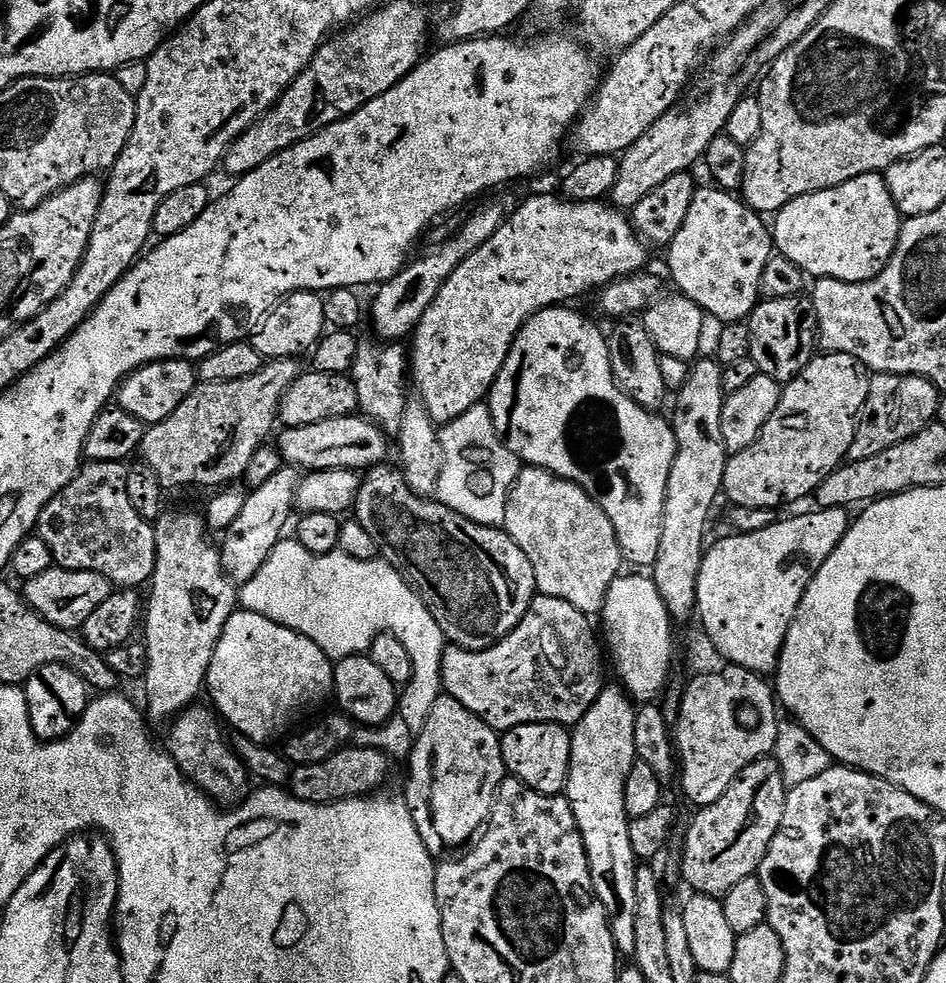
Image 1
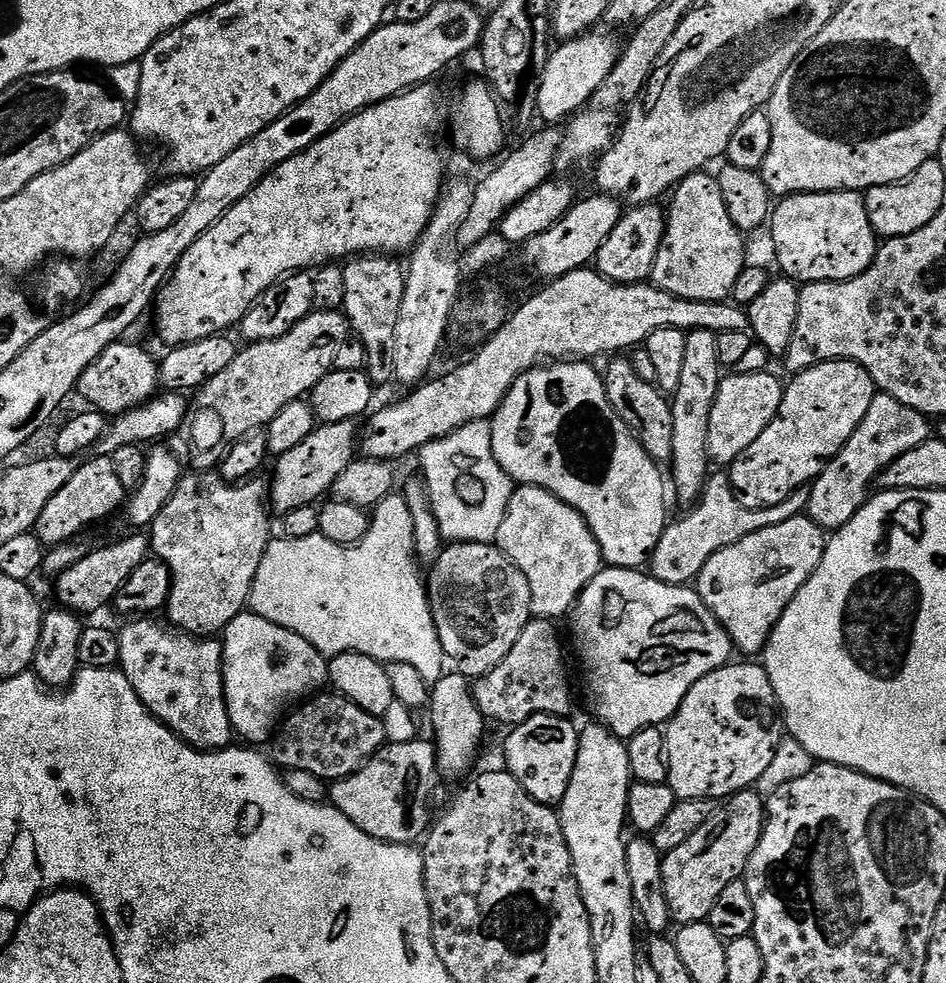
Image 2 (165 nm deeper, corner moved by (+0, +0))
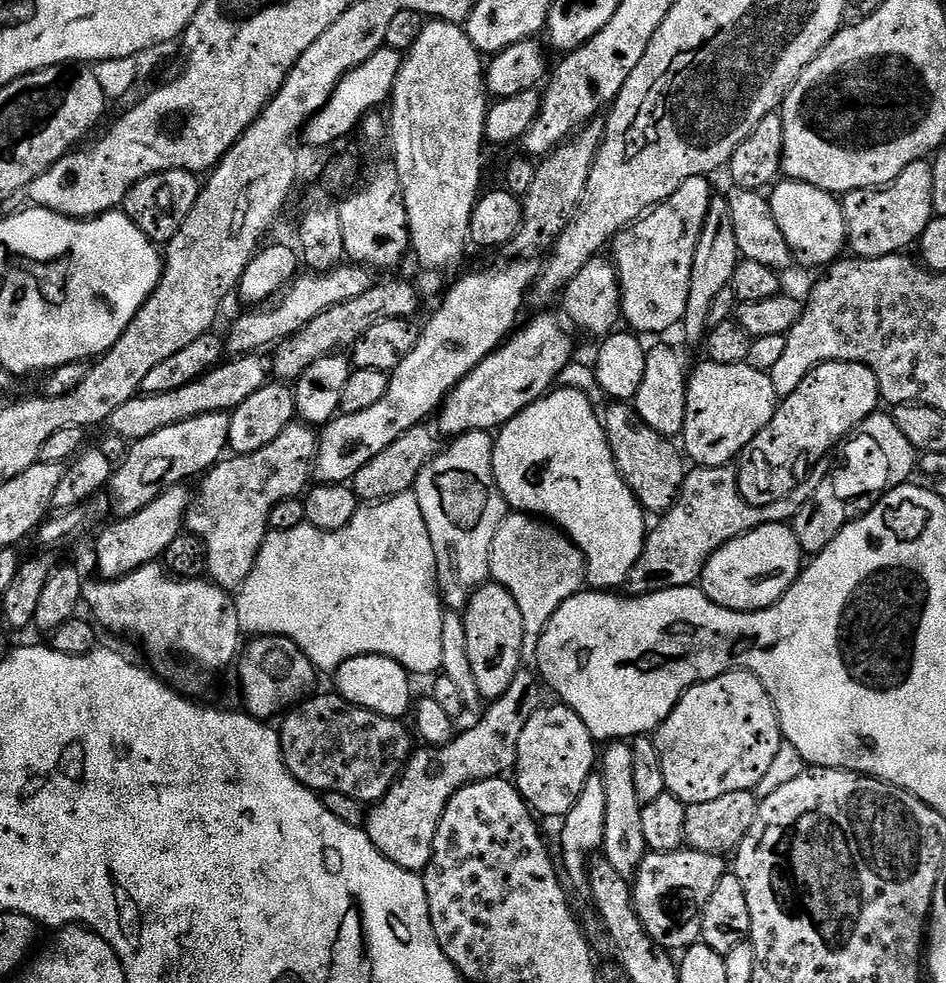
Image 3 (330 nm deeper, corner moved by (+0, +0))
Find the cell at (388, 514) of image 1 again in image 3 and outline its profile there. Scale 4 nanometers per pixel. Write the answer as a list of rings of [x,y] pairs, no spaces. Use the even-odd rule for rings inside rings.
[[[495,582],[483,584],[468,599],[468,607],[463,609],[467,653],[474,679],[480,691],[480,699],[491,702],[502,698],[506,690],[510,690],[510,682],[514,682],[517,672],[521,671],[520,655],[524,652],[526,633],[522,626],[522,613],[518,610],[518,602],[508,590]]]

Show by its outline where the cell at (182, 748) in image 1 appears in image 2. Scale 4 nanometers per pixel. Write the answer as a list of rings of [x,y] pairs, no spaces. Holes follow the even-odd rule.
[[[132,618],[127,621],[128,624],[124,629],[118,632],[118,654],[120,662],[119,671],[123,672],[125,678],[130,682],[130,686],[134,686],[134,694],[138,694],[138,698],[146,706],[146,710],[156,720],[162,721],[166,727],[171,730],[175,736],[185,740],[191,748],[199,748],[202,752],[219,752],[220,749],[229,747],[233,743],[234,733],[232,723],[228,717],[228,707],[226,706],[226,698],[224,697],[224,646],[219,639],[201,638],[198,636],[190,636],[181,634],[177,629],[169,626],[167,623],[159,624],[156,618]]]

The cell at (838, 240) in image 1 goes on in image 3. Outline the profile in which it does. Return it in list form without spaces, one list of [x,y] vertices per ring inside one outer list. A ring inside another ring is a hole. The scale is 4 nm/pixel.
[[[784,178],[771,189],[770,203],[774,222],[778,222],[778,230],[782,230],[782,238],[786,238],[793,257],[799,263],[801,260],[812,268],[823,269],[841,259],[843,252],[840,251],[845,251],[848,231],[844,205],[833,193],[804,184],[801,180]]]

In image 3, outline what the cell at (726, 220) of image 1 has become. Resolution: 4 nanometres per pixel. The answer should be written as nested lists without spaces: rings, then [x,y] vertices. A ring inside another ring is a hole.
[[[709,177],[690,178],[670,194],[655,208],[640,217],[634,224],[628,225],[616,235],[610,245],[610,259],[616,266],[620,279],[620,311],[623,319],[628,320],[627,327],[633,333],[664,332],[683,321],[686,314],[686,298],[690,294],[690,270],[694,266],[694,250],[698,250],[698,238],[702,234],[702,226],[706,222],[706,214],[710,210],[710,202],[714,195]]]

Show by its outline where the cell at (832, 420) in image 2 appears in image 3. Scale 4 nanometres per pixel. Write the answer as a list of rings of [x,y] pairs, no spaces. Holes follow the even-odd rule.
[[[835,360],[810,370],[798,382],[798,390],[779,401],[774,418],[740,453],[736,477],[742,498],[755,508],[786,498],[812,475],[828,451],[831,453],[881,404],[878,378],[864,364]]]

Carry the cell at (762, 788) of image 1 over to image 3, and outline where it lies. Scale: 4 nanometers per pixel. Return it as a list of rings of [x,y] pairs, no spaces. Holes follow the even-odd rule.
[[[687,846],[676,852],[649,851],[642,858],[642,866],[638,866],[631,881],[632,901],[646,934],[650,934],[658,946],[683,950],[701,943],[702,914],[706,902],[710,902],[710,894],[714,894],[714,886],[718,886],[726,874],[724,861],[723,855],[696,852]]]

